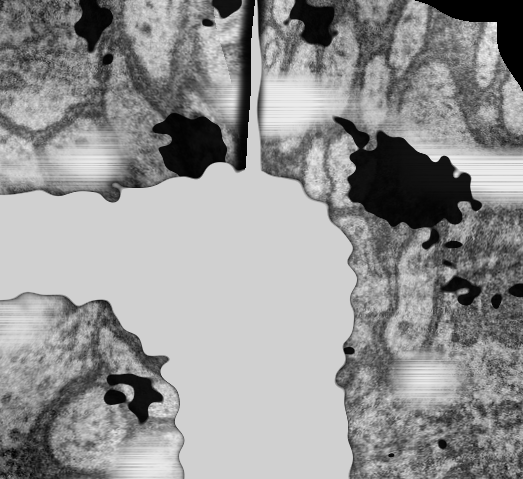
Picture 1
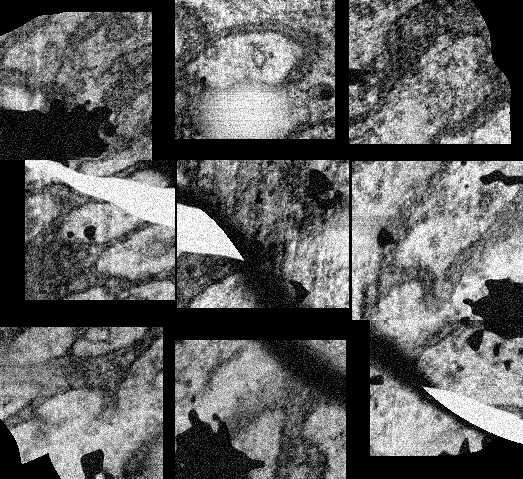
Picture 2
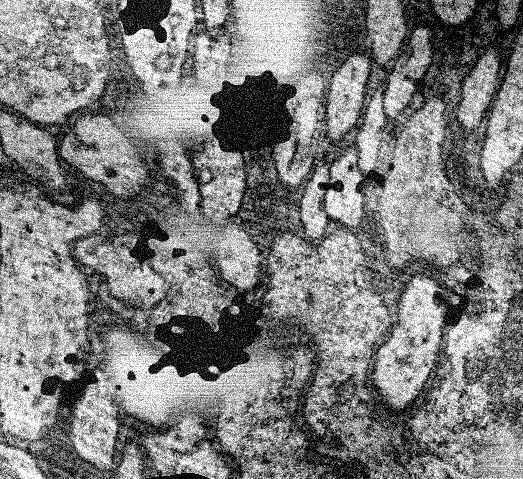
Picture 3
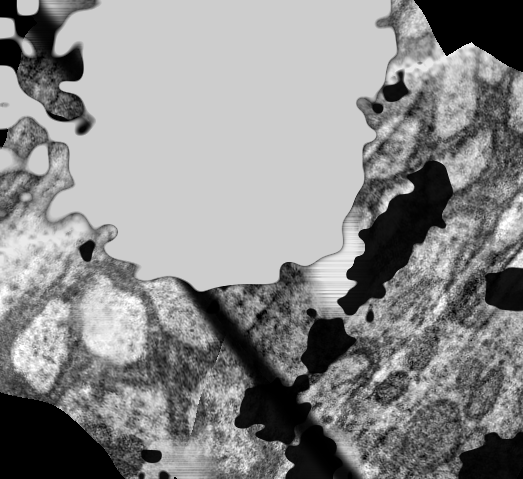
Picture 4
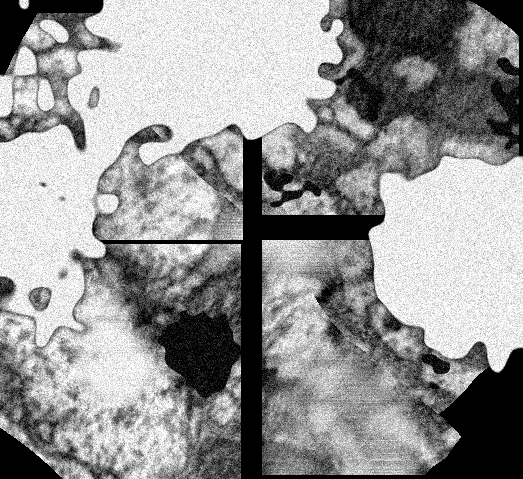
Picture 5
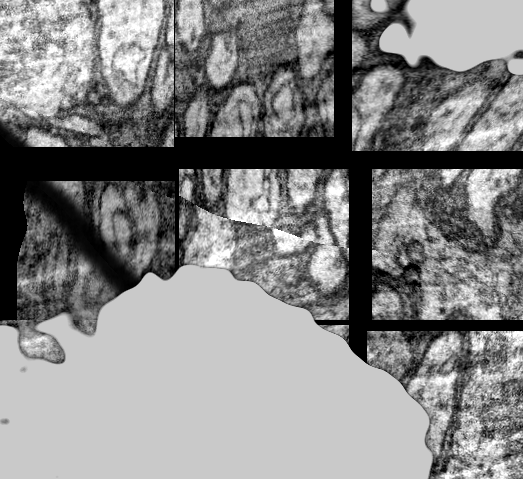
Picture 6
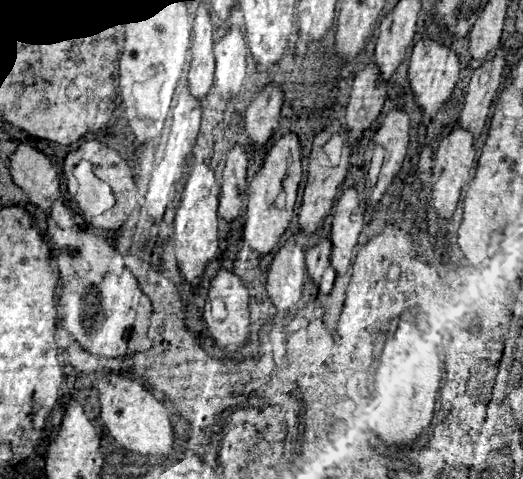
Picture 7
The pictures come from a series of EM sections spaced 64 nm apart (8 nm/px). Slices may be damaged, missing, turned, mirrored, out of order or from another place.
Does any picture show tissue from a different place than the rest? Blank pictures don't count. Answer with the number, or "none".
5

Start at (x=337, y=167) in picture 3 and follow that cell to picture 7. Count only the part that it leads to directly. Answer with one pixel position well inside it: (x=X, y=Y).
(x=318, y=261)

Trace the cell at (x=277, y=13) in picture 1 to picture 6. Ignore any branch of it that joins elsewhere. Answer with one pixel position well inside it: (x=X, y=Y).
(x=222, y=65)

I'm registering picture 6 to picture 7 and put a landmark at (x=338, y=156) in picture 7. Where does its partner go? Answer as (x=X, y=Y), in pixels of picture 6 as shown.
(x=291, y=116)

